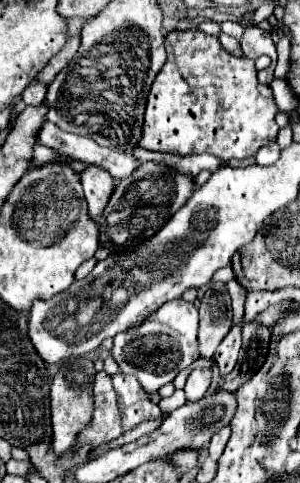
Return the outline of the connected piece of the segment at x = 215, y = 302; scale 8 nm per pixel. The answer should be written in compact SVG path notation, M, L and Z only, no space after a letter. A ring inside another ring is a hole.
M211 283L199 303L199 355L211 359L233 325L231 299L225 283Z

